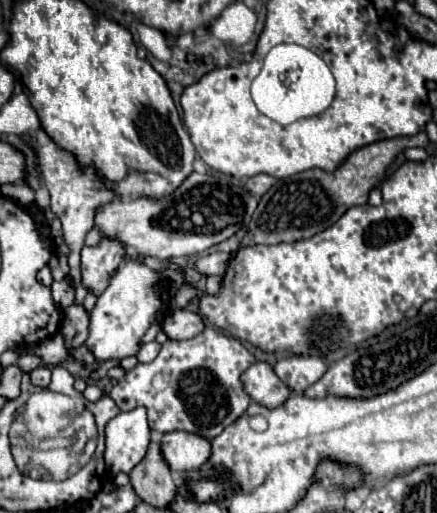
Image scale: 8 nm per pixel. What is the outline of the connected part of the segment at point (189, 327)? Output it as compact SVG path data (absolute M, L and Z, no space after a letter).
M173 310L165 316L163 322L163 332L167 334L169 340L187 340L197 336L203 330L203 320L195 312L187 310Z

